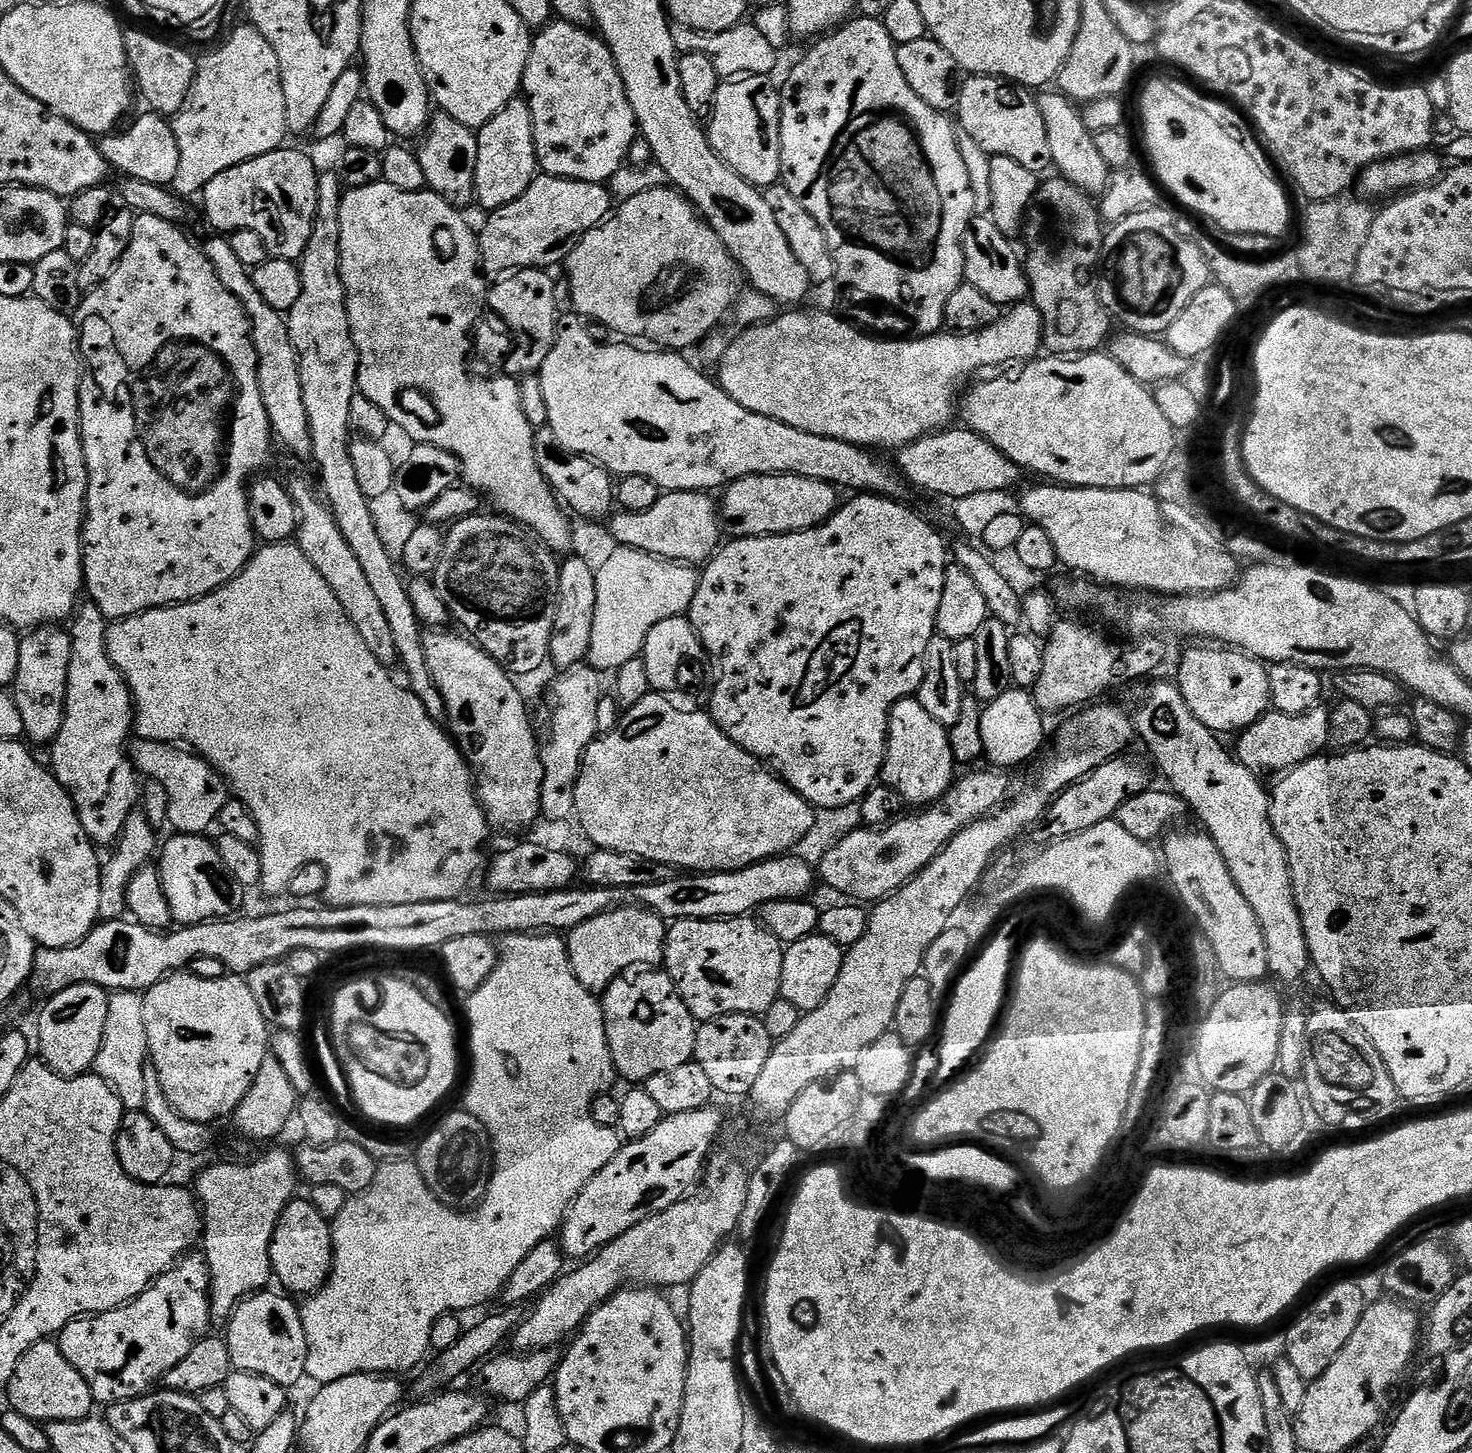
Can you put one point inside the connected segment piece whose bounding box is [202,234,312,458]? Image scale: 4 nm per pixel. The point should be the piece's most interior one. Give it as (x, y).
(279, 378)

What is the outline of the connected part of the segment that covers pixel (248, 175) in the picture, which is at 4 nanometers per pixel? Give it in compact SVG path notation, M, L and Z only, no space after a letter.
M281 146L270 154L262 154L250 162L242 162L238 166L230 166L230 170L222 170L218 178L210 178L204 187L204 216L213 224L220 234L231 234L238 230L254 230L262 242L266 242L269 257L277 260L299 261L306 250L306 242L310 242L312 224L316 221L318 206L318 182L321 173L316 172L316 164L304 152L296 148Z

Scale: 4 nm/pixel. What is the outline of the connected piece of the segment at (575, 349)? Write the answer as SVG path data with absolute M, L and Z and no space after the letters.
M568 314L559 321L556 330L556 341L546 354L546 362L542 362L539 370L540 381L542 382L542 394L546 398L546 414L548 415L548 427L554 430L558 437L561 448L588 456L601 464L613 477L623 478L626 476L637 476L638 478L650 478L664 492L708 492L717 488L723 489L735 480L741 480L747 476L801 476L802 478L814 478L818 482L826 482L837 489L853 488L851 491L856 494L871 494L874 496L887 496L889 498L903 497L906 484L903 479L894 471L891 463L883 464L875 460L873 453L862 450L859 444L842 442L834 438L822 438L818 434L810 434L806 430L798 430L794 426L786 426L786 422L778 422L775 418L766 418L762 414L754 414L754 410L746 410L746 406L738 406L730 394L726 394L720 388L715 379L712 380L704 372L699 372L690 361L687 355L676 350L648 350L643 352L643 347L633 346L628 342L616 342L620 344L599 344L594 337L588 333L589 325L579 315Z

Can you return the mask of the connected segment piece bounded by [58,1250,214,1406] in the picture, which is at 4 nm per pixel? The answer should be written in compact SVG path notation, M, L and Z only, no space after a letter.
M189 1251L177 1260L175 1268L160 1275L150 1288L130 1303L112 1312L71 1320L58 1334L62 1354L66 1354L66 1362L70 1362L70 1366L74 1366L74 1370L86 1378L86 1386L90 1386L92 1399L97 1405L111 1406L121 1404L123 1400L137 1400L153 1386L159 1385L164 1375L174 1370L174 1366L178 1366L186 1354L190 1354L196 1341L209 1335L211 1328L208 1327L214 1324L210 1311L211 1290L207 1258L199 1251Z

